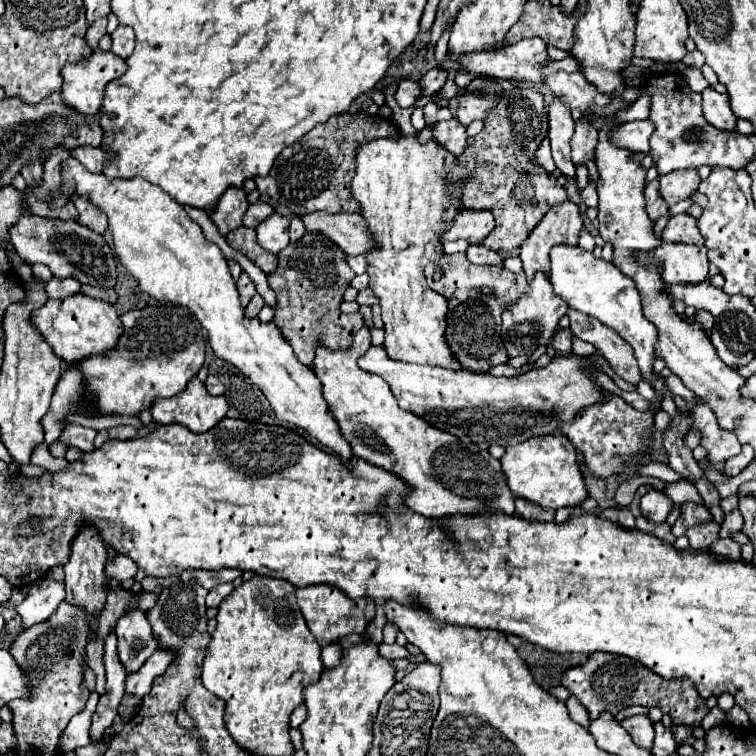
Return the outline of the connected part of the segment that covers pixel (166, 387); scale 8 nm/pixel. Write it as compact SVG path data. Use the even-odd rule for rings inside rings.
M160 305L128 311L122 315L124 335L116 351L106 357L78 363L90 393L90 405L102 415L132 415L148 409L158 397L172 397L186 389L188 381L200 371L206 341L198 319L180 305Z

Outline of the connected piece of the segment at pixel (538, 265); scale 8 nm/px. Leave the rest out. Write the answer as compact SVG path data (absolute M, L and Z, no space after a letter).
M570 199L564 203L554 205L542 221L532 229L526 241L520 247L520 259L524 263L524 273L528 281L534 277L536 271L548 273L550 269L550 247L558 243L578 243L578 233L582 229L582 217L576 203Z

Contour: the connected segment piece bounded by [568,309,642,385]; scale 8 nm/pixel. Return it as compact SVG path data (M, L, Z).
M568 309L568 317L570 317L570 331L582 341L592 343L596 351L606 357L616 375L620 375L624 381L632 385L636 385L642 379L632 347L616 331L598 323L598 319L574 309Z

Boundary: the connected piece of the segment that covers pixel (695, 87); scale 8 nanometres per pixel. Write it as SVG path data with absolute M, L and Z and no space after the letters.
M686 67L682 75L684 75L686 83L692 87L692 91L696 91L696 93L702 93L708 87L708 81L702 77L700 69L696 69L696 67Z

